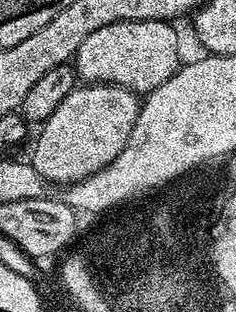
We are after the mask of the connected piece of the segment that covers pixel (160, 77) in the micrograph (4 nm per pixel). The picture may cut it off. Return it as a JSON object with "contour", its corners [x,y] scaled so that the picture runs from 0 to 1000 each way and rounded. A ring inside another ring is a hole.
{"contour":[[[496,67],[390,99],[314,167],[318,237],[352,263],[504,272],[589,304],[640,298],[763,215],[754,106],[712,67]]]}

